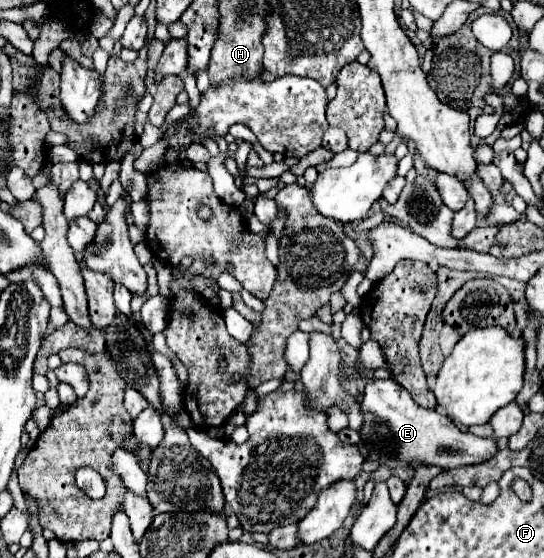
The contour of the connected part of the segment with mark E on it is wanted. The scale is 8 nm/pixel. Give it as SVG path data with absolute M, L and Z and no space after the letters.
M370 379L366 383L362 415L362 447L368 451L370 459L376 459L386 467L410 465L414 463L414 459L422 459L422 463L434 463L442 469L456 469L462 465L476 465L488 461L498 453L496 439L476 437L468 431L462 433L440 411L430 411L416 405L414 399L406 393L406 389L394 379Z

